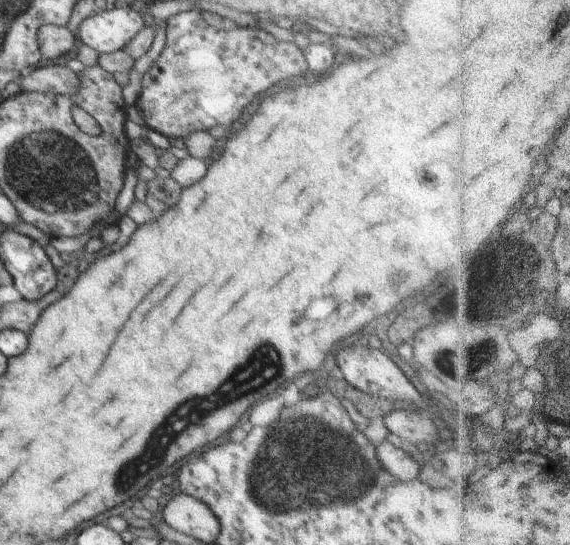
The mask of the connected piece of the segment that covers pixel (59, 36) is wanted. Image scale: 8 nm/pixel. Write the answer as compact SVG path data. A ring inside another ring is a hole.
M41 26L38 32L38 45L42 57L47 60L74 54L78 39L68 27Z

